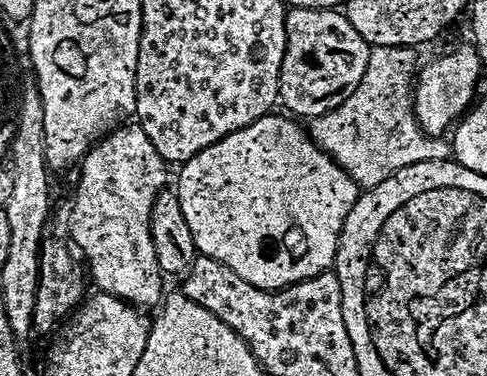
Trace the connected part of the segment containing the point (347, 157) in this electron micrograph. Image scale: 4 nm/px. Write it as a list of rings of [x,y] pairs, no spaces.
[[[371,47],[368,65],[364,69],[364,77],[360,77],[360,85],[356,85],[356,93],[352,93],[352,97],[348,97],[348,101],[344,101],[336,109],[313,116],[309,120],[310,138],[353,177],[359,188],[369,189],[380,185],[380,181],[413,163],[451,158],[451,144],[447,140],[445,143],[445,138],[426,134],[414,115],[412,98],[412,76],[416,71],[414,55],[415,52],[408,47]]]

